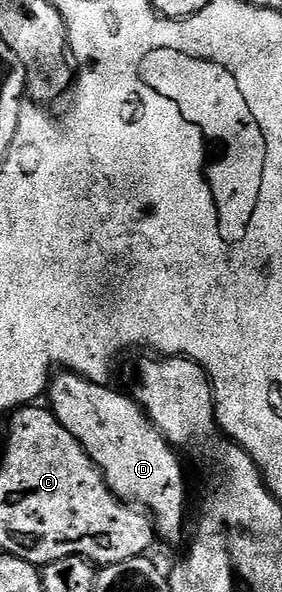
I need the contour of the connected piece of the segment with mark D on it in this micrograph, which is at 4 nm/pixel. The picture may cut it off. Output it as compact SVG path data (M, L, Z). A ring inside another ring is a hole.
M60 373L51 380L46 399L58 421L66 425L66 430L99 467L112 492L119 499L139 505L150 513L157 536L168 543L176 543L183 535L185 538L184 514L188 511L188 483L184 480L181 456L168 444L164 434L157 431L147 411L128 395L121 395L112 385L95 383L81 375Z

